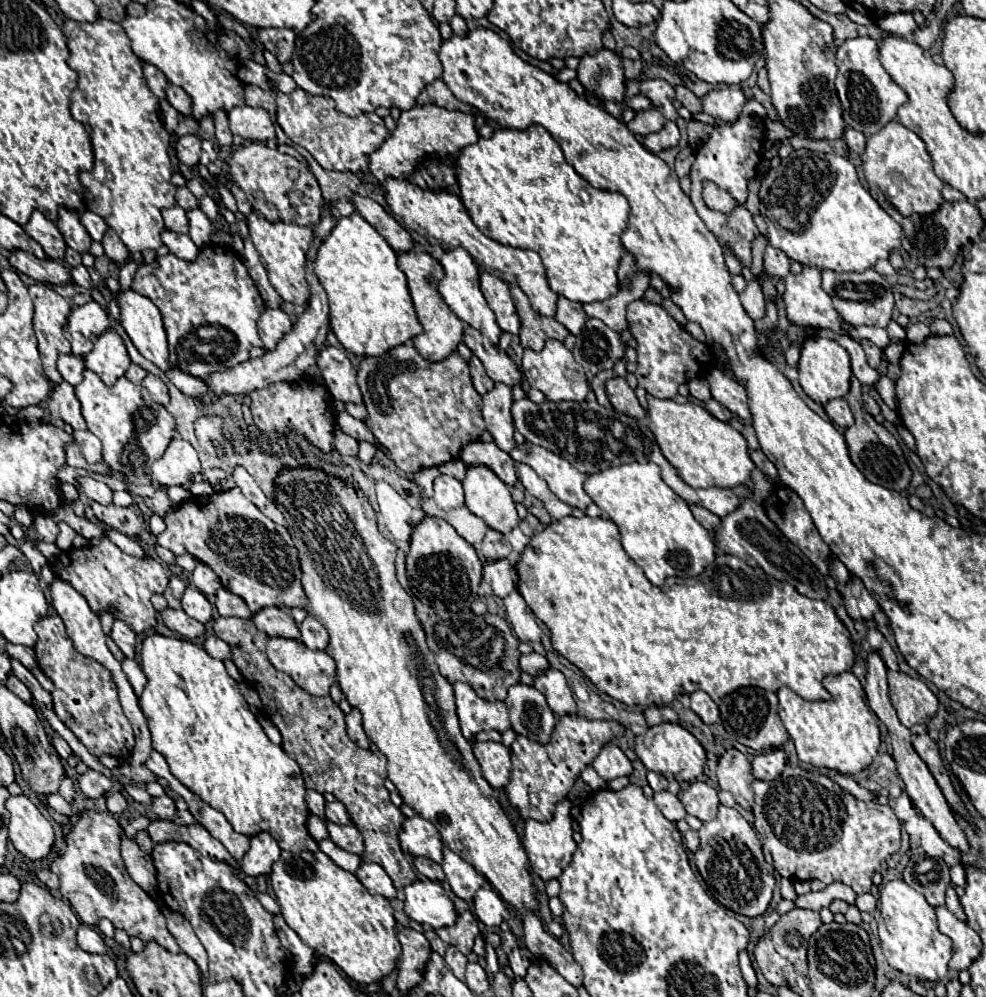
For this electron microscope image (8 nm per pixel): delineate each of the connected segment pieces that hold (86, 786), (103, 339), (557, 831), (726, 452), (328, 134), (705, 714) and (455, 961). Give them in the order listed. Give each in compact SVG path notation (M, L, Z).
M87 770L79 778L79 788L87 798L99 798L99 796L105 796L111 790L111 780L101 772Z
M115 330L103 332L95 340L93 350L85 356L85 366L93 370L107 386L113 386L117 378L127 372L129 364L131 360L125 350L125 344Z
M566 799L559 802L555 806L553 818L549 822L537 822L537 820L525 820L525 834L523 834L523 846L525 852L529 856L531 868L535 874L539 874L545 882L549 882L551 878L559 878L561 872L567 868L567 864L571 862L571 856L577 848L575 840L573 840L573 830L571 830L570 810L576 806L573 800Z
M647 396L649 402L649 428L663 456L679 470L679 476L693 488L733 488L749 480L755 464L747 454L747 440L741 432L731 428L727 422L711 416L703 406L695 402L677 404L675 400L659 400Z
M275 88L273 92L277 102L277 124L295 144L307 148L325 170L349 170L353 174L367 172L369 154L375 152L389 136L389 130L375 112L351 118L337 110L333 98L313 96L301 88L295 88L291 94L283 94Z
M697 690L691 694L691 710L705 722L705 724L715 724L719 722L719 710L715 702L705 694L703 690Z
M447 946L445 962L451 966L453 974L455 974L459 980L465 980L465 966L467 966L467 958L465 958L459 950L455 950L455 946Z

